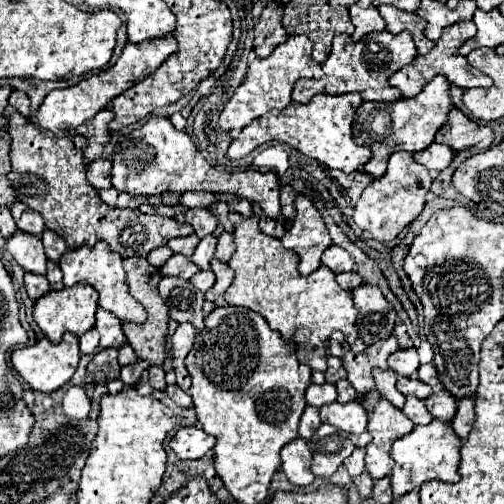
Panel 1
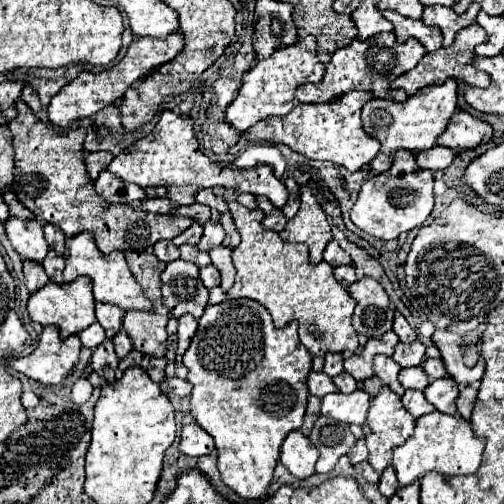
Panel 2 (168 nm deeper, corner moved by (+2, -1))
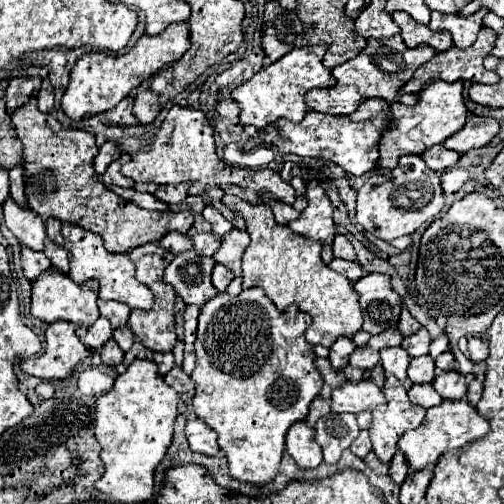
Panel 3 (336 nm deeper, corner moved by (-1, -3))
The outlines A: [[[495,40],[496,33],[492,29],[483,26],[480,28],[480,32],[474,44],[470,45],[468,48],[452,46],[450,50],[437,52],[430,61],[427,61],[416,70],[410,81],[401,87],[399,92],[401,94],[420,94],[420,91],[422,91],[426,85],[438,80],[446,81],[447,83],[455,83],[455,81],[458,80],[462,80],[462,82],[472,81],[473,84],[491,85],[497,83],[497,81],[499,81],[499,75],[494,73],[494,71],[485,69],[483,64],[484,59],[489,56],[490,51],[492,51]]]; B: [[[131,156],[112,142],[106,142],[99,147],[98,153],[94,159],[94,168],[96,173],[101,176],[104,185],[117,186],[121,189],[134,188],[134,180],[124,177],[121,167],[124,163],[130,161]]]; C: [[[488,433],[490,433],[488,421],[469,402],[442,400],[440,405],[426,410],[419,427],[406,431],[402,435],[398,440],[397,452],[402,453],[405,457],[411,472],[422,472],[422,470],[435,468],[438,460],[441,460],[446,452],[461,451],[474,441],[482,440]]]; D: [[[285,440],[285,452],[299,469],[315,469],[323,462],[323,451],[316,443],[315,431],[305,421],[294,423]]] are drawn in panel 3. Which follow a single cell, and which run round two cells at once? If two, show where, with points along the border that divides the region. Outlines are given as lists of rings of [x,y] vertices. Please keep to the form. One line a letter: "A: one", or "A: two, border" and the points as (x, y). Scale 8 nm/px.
A: one
B: two, border (122, 151), (110, 164), (100, 175)
C: one
D: one

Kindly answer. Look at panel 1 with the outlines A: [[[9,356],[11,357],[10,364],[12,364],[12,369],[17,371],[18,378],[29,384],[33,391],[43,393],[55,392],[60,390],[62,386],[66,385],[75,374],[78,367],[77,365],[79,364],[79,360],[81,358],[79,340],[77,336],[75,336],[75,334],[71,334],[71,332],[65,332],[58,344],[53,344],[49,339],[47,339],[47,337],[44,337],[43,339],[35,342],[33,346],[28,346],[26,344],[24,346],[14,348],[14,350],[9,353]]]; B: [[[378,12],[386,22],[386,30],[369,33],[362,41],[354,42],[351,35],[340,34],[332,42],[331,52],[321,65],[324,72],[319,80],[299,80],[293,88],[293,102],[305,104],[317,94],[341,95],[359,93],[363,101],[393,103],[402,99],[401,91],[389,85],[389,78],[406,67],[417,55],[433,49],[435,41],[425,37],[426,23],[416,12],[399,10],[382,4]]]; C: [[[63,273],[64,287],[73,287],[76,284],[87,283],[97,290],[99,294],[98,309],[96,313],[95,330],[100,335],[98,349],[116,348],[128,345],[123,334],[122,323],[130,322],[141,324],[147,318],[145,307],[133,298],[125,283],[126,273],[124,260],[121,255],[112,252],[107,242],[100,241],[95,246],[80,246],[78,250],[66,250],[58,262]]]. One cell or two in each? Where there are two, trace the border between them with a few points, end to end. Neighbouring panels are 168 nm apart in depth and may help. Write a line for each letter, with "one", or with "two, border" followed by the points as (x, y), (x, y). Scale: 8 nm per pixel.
A: one
B: two, border (385, 30), (393, 33), (407, 31), (418, 54)
C: two, border (98, 307), (110, 311), (122, 322)

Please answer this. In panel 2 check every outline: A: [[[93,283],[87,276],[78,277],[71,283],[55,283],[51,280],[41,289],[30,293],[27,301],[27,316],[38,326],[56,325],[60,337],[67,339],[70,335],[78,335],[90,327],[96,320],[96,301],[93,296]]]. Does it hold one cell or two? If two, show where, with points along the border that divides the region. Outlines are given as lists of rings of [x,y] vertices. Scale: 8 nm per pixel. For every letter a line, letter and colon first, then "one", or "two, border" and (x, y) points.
A: one

